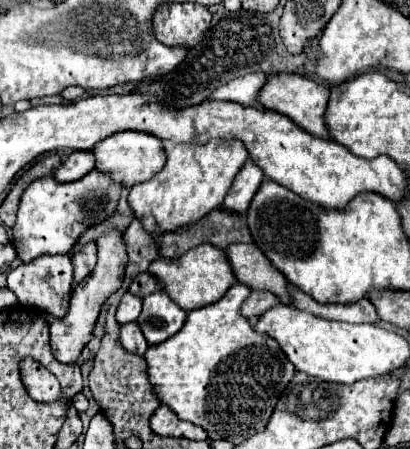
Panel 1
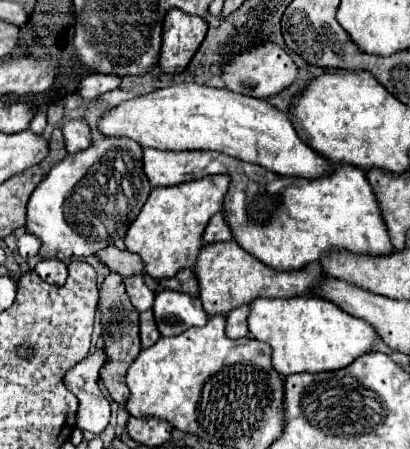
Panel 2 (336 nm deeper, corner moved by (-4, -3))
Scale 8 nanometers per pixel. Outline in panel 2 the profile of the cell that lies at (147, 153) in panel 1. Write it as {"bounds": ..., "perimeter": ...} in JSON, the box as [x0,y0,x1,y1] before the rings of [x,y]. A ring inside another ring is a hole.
{"bounds":[142,149,394,271],"perimeter":[[[142,149],[146,177],[156,185],[178,185],[198,177],[226,173],[232,177],[224,199],[226,221],[234,239],[256,259],[276,271],[302,269],[332,251],[350,251],[362,255],[390,255],[394,245],[382,219],[376,195],[366,173],[354,165],[338,165],[336,171],[320,179],[284,177],[266,171],[260,165],[226,157],[210,151],[170,153],[160,149]]]}

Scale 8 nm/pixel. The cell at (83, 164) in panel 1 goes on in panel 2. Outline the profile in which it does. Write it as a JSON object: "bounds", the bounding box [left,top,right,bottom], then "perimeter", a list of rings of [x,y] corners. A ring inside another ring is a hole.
{"bounds":[62,121,92,155],"perimeter":[[[68,121],[68,123],[62,127],[62,133],[64,133],[66,151],[68,151],[70,155],[72,155],[72,153],[78,153],[78,151],[84,151],[86,147],[92,145],[90,127],[88,127],[88,123],[84,123],[84,121]]]}

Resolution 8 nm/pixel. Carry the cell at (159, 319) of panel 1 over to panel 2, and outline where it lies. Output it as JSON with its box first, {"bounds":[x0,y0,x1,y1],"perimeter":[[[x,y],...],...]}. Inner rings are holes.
{"bounds":[154,291,208,335],"perimeter":[[[160,291],[154,301],[154,319],[160,335],[180,335],[190,327],[202,327],[208,317],[202,309],[198,297],[178,293],[178,291]]]}

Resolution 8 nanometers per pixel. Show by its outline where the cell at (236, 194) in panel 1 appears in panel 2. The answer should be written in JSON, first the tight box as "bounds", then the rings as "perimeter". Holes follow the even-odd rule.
{"bounds":[202,211,232,243],"perimeter":[[[220,211],[210,219],[202,241],[204,243],[216,243],[216,241],[230,241],[230,239],[232,239],[232,231],[230,231],[230,227],[226,223],[224,211]]]}

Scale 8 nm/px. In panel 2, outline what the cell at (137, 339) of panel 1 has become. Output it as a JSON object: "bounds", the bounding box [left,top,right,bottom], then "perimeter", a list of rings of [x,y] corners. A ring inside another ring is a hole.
{"bounds":[140,311,160,349],"perimeter":[[[152,311],[140,313],[140,341],[142,341],[142,347],[146,349],[146,347],[154,345],[158,339],[160,339],[160,333],[158,333],[158,329],[156,329]]]}

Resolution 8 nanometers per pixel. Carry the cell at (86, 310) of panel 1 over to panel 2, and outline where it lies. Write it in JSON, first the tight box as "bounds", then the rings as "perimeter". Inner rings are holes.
{"bounds":[64,349,110,433],"perimeter":[[[96,349],[86,359],[70,367],[64,375],[64,385],[78,397],[80,407],[76,427],[90,433],[102,433],[110,421],[110,402],[98,387],[98,373],[106,363],[104,349]]]}

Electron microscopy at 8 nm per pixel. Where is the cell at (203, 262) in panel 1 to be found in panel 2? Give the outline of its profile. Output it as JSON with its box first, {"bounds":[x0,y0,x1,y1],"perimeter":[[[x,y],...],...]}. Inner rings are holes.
{"bounds":[194,241,322,315],"perimeter":[[[224,241],[224,243],[208,243],[200,249],[200,255],[194,265],[194,275],[198,279],[200,287],[200,301],[206,311],[206,315],[216,315],[244,305],[252,303],[258,297],[296,297],[310,291],[314,285],[314,279],[322,277],[322,265],[310,263],[310,267],[304,267],[302,271],[274,271],[272,267],[264,265],[250,253],[246,253],[236,241]]]}

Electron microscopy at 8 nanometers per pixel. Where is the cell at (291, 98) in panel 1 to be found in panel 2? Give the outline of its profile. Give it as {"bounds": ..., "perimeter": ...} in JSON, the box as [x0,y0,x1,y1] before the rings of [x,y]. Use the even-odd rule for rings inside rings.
{"bounds":[224,43,298,99],"perimeter":[[[274,43],[254,47],[254,51],[238,55],[234,61],[230,61],[224,67],[224,83],[230,91],[240,93],[240,95],[258,97],[258,99],[270,99],[270,97],[282,93],[288,85],[294,83],[296,77],[298,77],[296,63],[292,61],[292,57],[288,57],[288,53],[284,49],[280,49]]]}

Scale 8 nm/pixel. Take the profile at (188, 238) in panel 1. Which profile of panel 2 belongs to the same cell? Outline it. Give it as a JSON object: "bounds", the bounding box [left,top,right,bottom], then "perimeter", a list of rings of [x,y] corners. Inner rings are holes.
{"bounds":[96,245,146,277],"perimeter":[[[110,245],[110,247],[102,249],[102,251],[98,251],[96,255],[100,257],[100,261],[102,261],[106,267],[110,267],[110,271],[120,273],[120,275],[124,275],[124,277],[144,275],[144,273],[146,273],[146,267],[144,267],[140,255],[136,255],[136,253],[128,251],[128,249],[120,251],[118,247]]]}

